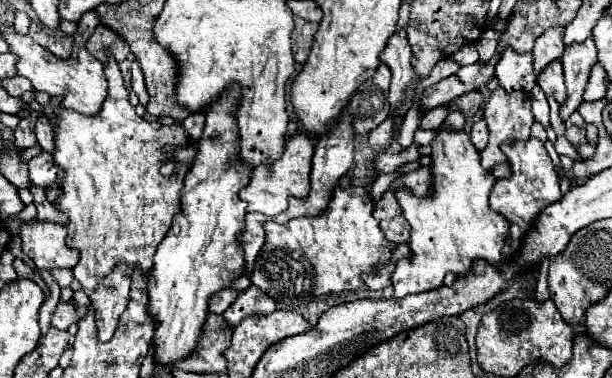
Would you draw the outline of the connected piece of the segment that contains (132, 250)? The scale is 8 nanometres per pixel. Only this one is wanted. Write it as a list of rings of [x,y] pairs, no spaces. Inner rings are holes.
[[[107,58],[105,78],[109,82],[109,92],[99,114],[95,116],[83,116],[73,110],[65,110],[61,106],[63,100],[61,96],[53,96],[49,104],[43,108],[55,134],[53,158],[57,166],[63,170],[59,178],[61,196],[55,200],[55,204],[69,218],[67,244],[81,252],[81,260],[73,268],[73,274],[81,282],[87,296],[91,298],[101,342],[107,342],[113,336],[119,316],[125,312],[129,304],[133,266],[141,264],[141,270],[145,274],[153,268],[155,250],[159,242],[165,238],[165,234],[169,232],[173,216],[177,214],[177,210],[181,210],[179,196],[183,188],[183,178],[197,150],[197,146],[191,142],[189,134],[181,124],[173,124],[173,134],[171,134],[171,126],[163,126],[159,122],[147,122],[141,116],[137,116],[135,108],[129,104],[129,96],[123,86],[123,76],[119,72],[115,58]],[[169,154],[177,158],[177,170],[173,170],[173,178],[165,178],[163,174],[159,174],[161,162],[165,162]]]

